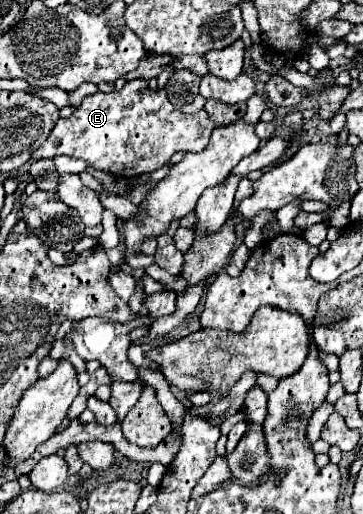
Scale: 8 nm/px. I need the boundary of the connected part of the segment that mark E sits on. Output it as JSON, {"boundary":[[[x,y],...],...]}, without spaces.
{"boundary":[[[135,79],[125,83],[121,91],[87,95],[69,119],[57,121],[45,145],[33,153],[33,159],[67,155],[85,159],[97,171],[131,179],[163,167],[179,151],[201,151],[213,129],[215,123],[205,109],[195,115],[185,115],[171,105],[165,89],[153,91],[145,79]]]}

